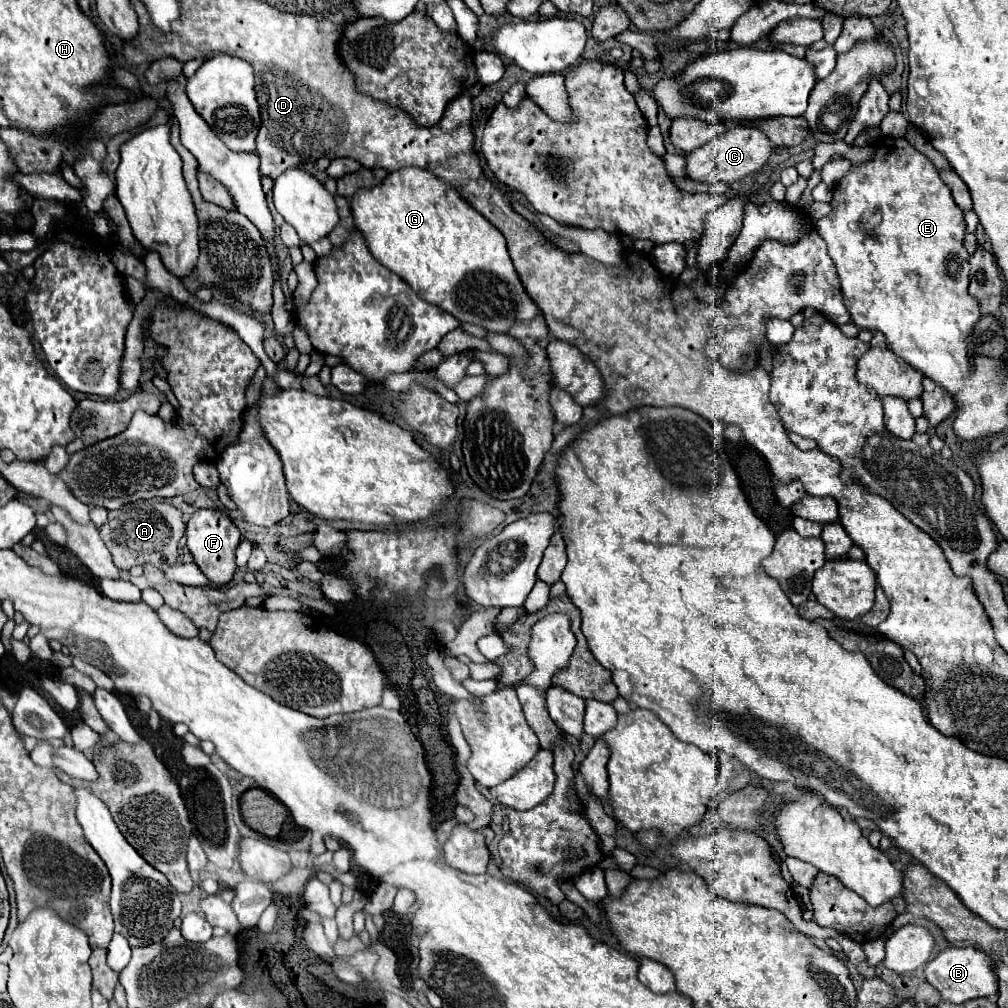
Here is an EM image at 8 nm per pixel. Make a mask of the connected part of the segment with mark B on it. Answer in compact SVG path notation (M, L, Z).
M945 948L939 952L927 966L925 966L925 978L939 990L941 1000L945 1002L967 1002L975 998L997 998L997 970L991 960L981 950L975 948Z

